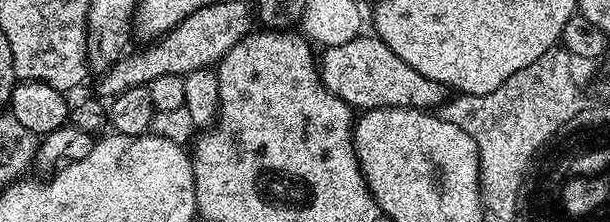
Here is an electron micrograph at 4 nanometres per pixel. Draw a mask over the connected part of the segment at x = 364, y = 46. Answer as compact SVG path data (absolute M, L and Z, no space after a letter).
M361 33L356 39L347 41L346 44L324 48L323 53L325 53L325 56L320 56L319 70L321 80L325 82L325 87L330 93L339 96L343 102L354 109L372 109L375 107L437 109L440 108L442 103L446 102L446 84L440 83L435 79L423 77L423 73L411 69L411 65L407 65L407 61L403 61L403 57L396 55L383 40L379 37L374 37L372 34L370 35Z

